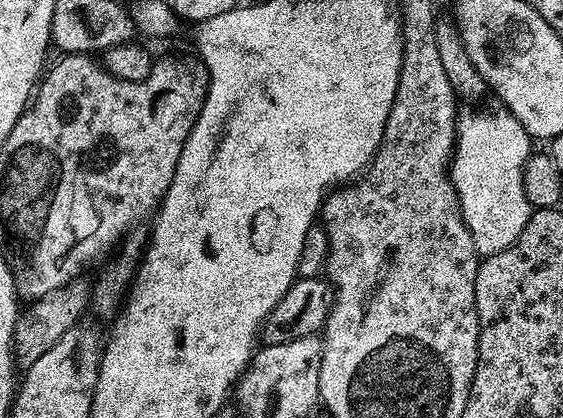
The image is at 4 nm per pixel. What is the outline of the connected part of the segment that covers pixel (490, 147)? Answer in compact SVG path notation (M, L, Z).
M462 111L458 115L457 147L453 153L449 176L453 179L467 230L471 230L471 238L482 257L493 256L516 244L519 234L523 234L527 226L531 209L527 194L523 194L523 170L531 155L529 144L531 145L531 138L527 130L523 130L523 126L510 112Z

